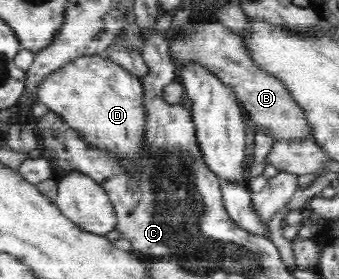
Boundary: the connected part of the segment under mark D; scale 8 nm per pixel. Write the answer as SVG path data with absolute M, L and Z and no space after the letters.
M107 54L80 55L64 61L60 67L42 77L33 93L36 101L59 113L92 146L124 156L137 151L141 142L140 129L144 123L142 82Z

